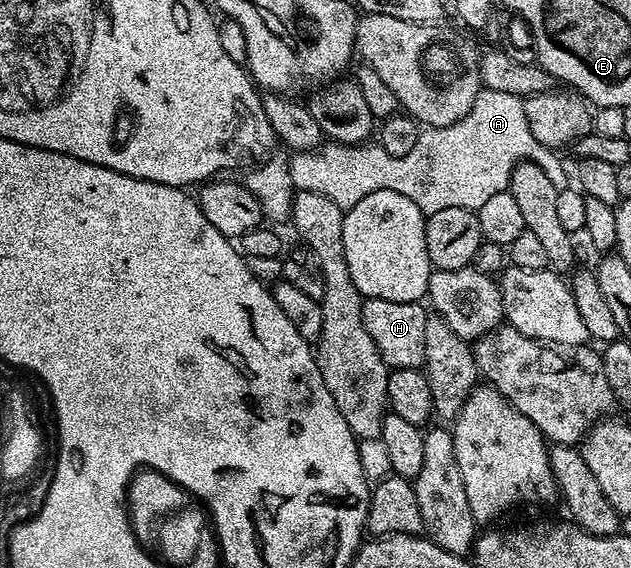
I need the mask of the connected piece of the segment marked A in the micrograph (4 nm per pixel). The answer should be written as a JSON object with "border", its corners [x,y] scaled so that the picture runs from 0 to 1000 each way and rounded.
{"border":[[[759,158],[745,197],[734,210],[708,224],[675,224],[664,236],[659,257],[647,276],[621,276],[624,283],[624,322],[618,322],[616,336],[647,347],[675,379],[691,375],[705,364],[743,364],[754,368],[780,347],[780,340],[807,331],[811,298],[829,283],[854,287],[868,305],[868,319],[886,333],[895,331],[897,301],[883,280],[880,268],[870,259],[856,255],[843,241],[837,227],[837,213],[830,213],[830,185],[823,169],[791,160]]]}

